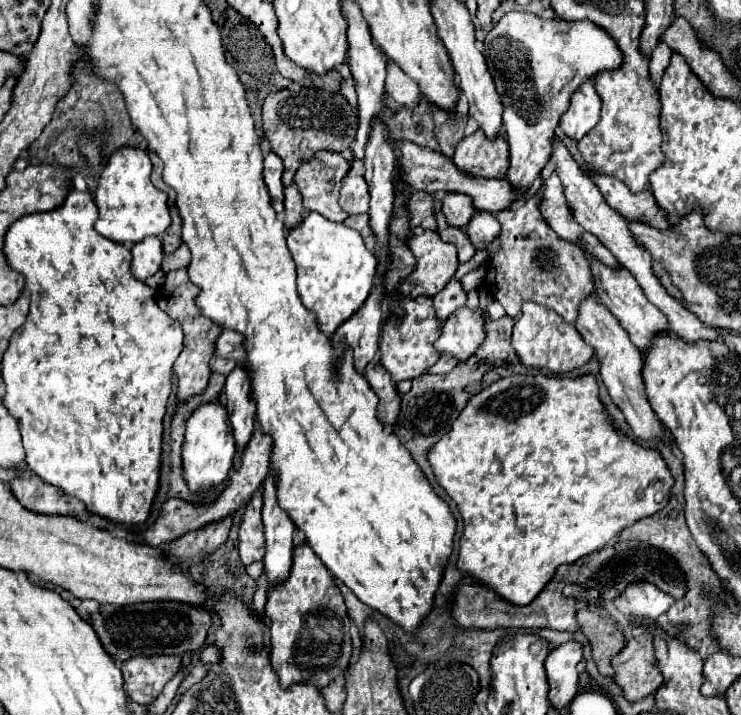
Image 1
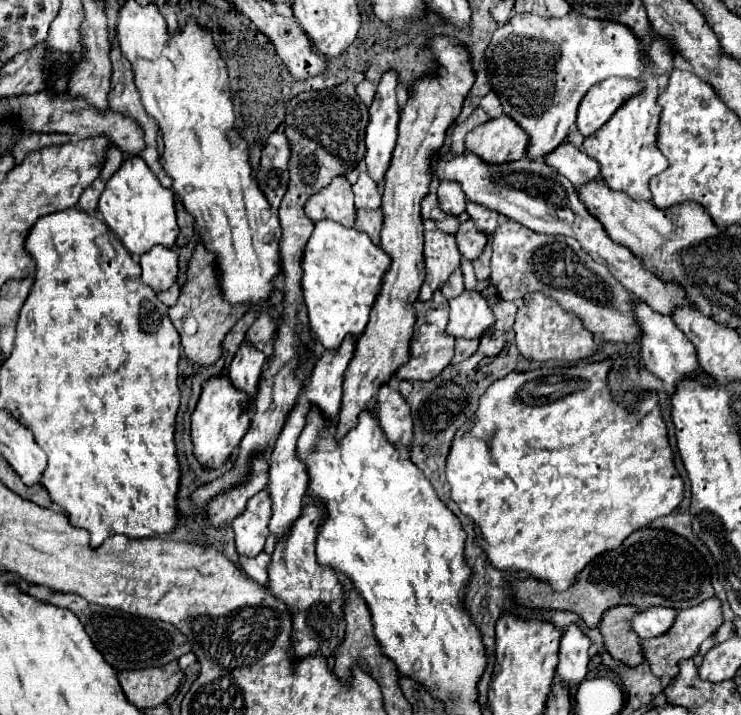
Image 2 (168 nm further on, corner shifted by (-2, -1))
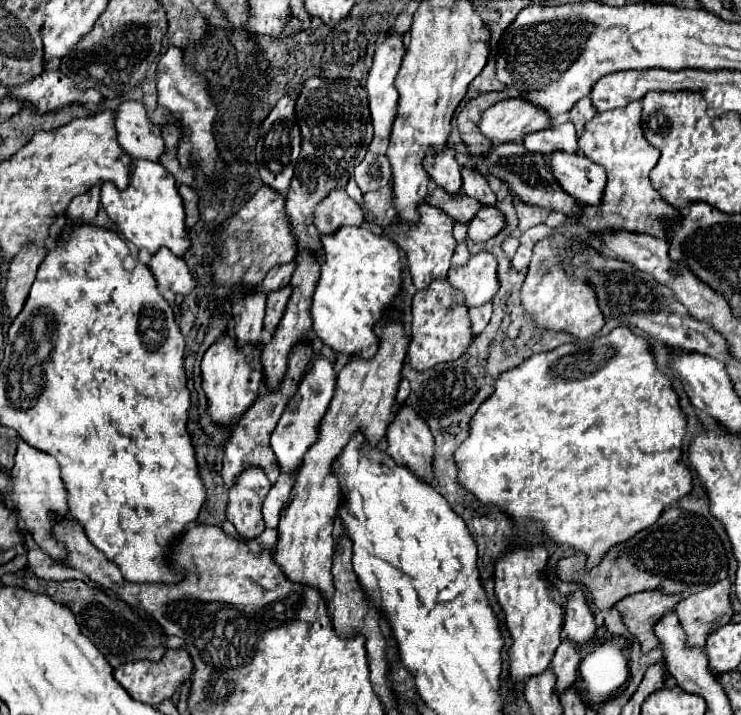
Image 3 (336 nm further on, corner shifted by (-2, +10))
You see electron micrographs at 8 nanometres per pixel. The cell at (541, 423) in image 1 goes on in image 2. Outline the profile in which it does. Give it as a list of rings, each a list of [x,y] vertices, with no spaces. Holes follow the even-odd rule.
[[[605,360],[605,362],[579,362],[573,366],[541,366],[537,370],[511,372],[505,378],[495,380],[487,388],[487,392],[479,400],[477,412],[457,430],[451,444],[451,452],[447,456],[445,474],[451,486],[451,498],[457,502],[459,510],[473,520],[479,532],[475,544],[485,552],[489,566],[499,570],[513,570],[513,568],[525,570],[535,580],[549,582],[555,592],[563,592],[563,588],[567,588],[567,584],[571,584],[571,580],[575,580],[575,576],[585,568],[585,564],[591,562],[597,554],[617,548],[631,532],[649,526],[653,520],[669,514],[683,500],[685,486],[673,464],[667,426],[661,418],[655,392],[645,394],[645,402],[637,408],[637,412],[627,412],[627,408],[623,408],[613,400],[609,386],[605,384],[609,368],[611,362]]]

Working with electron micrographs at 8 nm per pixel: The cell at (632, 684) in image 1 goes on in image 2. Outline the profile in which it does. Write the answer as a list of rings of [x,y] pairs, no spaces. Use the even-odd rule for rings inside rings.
[[[709,598],[705,600],[703,604],[695,606],[695,608],[689,608],[689,610],[681,610],[673,622],[673,626],[661,634],[661,636],[655,636],[655,638],[649,638],[649,640],[643,640],[641,642],[641,650],[643,650],[643,656],[645,656],[645,662],[651,666],[651,672],[661,678],[665,672],[669,678],[675,678],[677,672],[679,672],[679,660],[683,658],[693,658],[697,652],[699,652],[699,646],[703,640],[707,640],[723,622],[723,616],[721,616],[721,604],[717,598]]]

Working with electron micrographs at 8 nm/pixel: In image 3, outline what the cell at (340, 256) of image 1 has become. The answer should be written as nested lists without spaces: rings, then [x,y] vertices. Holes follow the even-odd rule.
[[[343,227],[331,237],[321,237],[321,241],[327,261],[323,261],[313,295],[313,331],[335,353],[371,359],[379,349],[375,325],[393,309],[403,285],[401,249],[367,227]]]

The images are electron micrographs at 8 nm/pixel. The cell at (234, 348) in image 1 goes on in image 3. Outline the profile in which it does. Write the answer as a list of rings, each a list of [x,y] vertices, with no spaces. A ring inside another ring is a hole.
[[[283,287],[283,289],[277,289],[273,293],[267,295],[267,315],[265,315],[265,329],[269,333],[275,333],[283,313],[285,313],[285,307],[287,307],[287,301],[291,297],[291,287]]]

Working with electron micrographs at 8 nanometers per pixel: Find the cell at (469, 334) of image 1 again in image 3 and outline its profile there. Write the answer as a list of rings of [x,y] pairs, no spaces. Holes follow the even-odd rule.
[[[477,253],[465,265],[453,265],[447,279],[455,289],[465,293],[467,307],[483,305],[499,291],[497,259],[491,253]]]

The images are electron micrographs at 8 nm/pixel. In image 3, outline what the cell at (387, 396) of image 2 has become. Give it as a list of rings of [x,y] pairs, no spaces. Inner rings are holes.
[[[401,407],[391,421],[387,429],[387,453],[397,465],[411,469],[419,479],[435,485],[433,435],[411,407]]]

